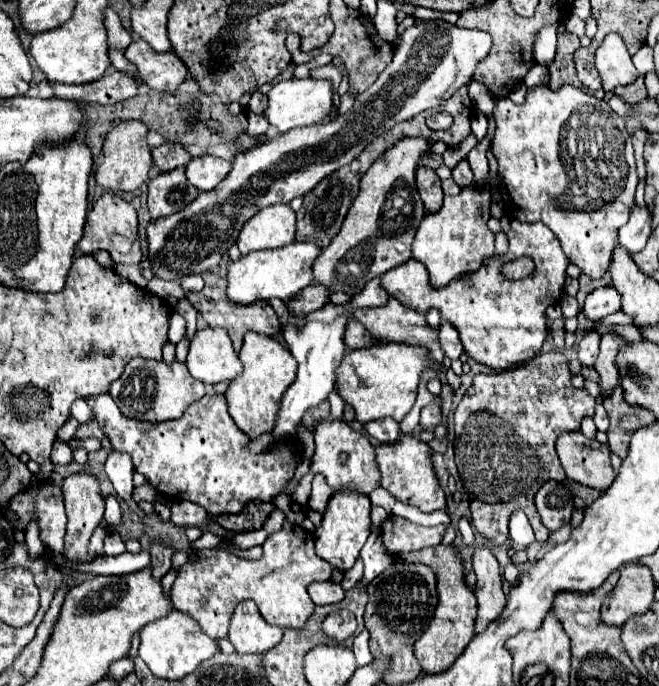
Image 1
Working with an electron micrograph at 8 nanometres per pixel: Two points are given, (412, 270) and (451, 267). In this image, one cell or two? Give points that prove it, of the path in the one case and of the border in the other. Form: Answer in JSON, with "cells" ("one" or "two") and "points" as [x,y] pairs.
{"cells":"two","points":[[413,257],[418,262],[425,264],[429,272],[429,283],[432,283],[433,287],[447,287],[452,280],[479,270],[484,260],[489,256]]}

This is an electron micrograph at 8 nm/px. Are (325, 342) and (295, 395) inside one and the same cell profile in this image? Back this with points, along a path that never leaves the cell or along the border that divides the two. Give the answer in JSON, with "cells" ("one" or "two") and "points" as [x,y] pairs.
{"cells":"one","points":[[306,386]]}

